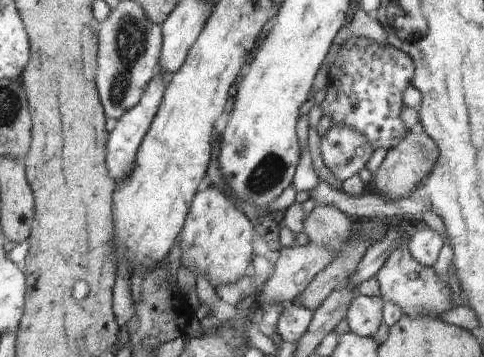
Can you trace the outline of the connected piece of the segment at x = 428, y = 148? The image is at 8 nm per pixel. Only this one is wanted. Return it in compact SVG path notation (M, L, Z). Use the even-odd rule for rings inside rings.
M425 132L406 133L397 145L387 150L386 156L378 171L373 176L372 183L377 189L389 197L401 197L412 194L415 186L430 174L433 164L438 158L439 148Z

